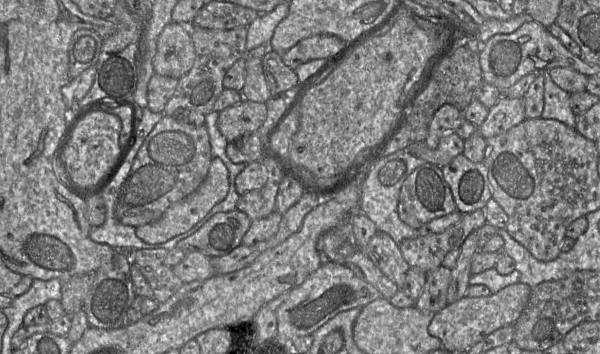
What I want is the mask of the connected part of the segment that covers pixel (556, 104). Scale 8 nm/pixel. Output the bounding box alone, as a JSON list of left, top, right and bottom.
[539,72,577,129]

